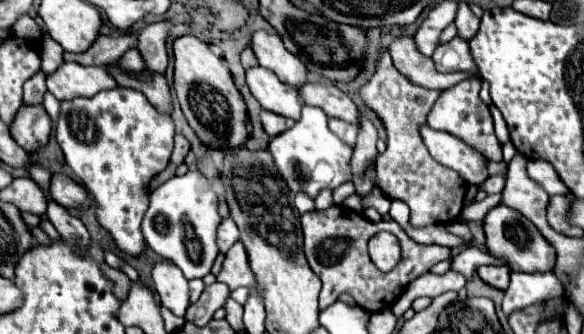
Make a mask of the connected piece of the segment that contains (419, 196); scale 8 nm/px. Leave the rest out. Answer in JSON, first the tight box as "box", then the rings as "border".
{"box":[360,52,468,228],"border":[[[382,52],[378,70],[370,78],[370,82],[362,86],[360,96],[382,118],[386,132],[388,132],[388,148],[376,160],[378,188],[386,194],[389,200],[400,199],[410,206],[410,224],[416,228],[454,222],[462,212],[468,184],[454,170],[438,164],[430,156],[418,132],[418,128],[426,124],[426,116],[430,108],[434,106],[434,100],[438,100],[440,92],[426,90],[426,88],[414,86],[412,82],[408,82],[394,68],[390,54]]]}

